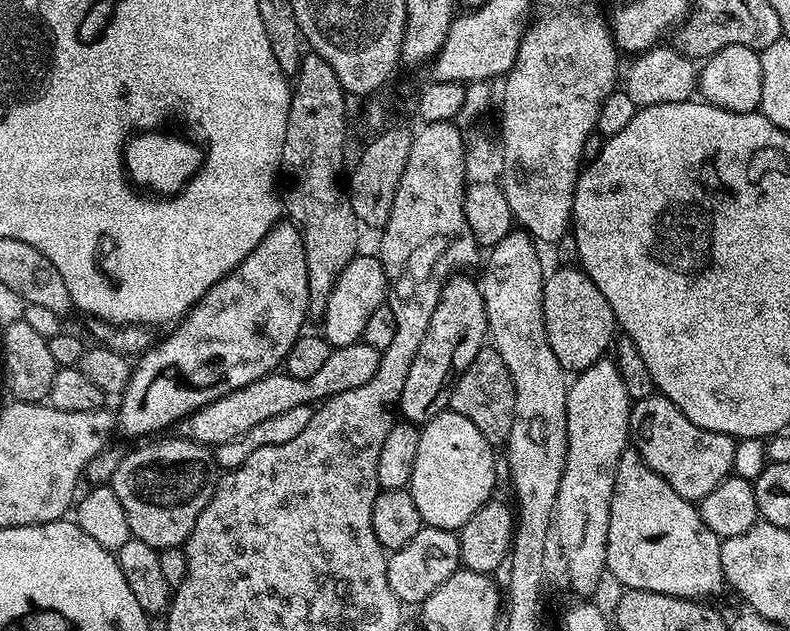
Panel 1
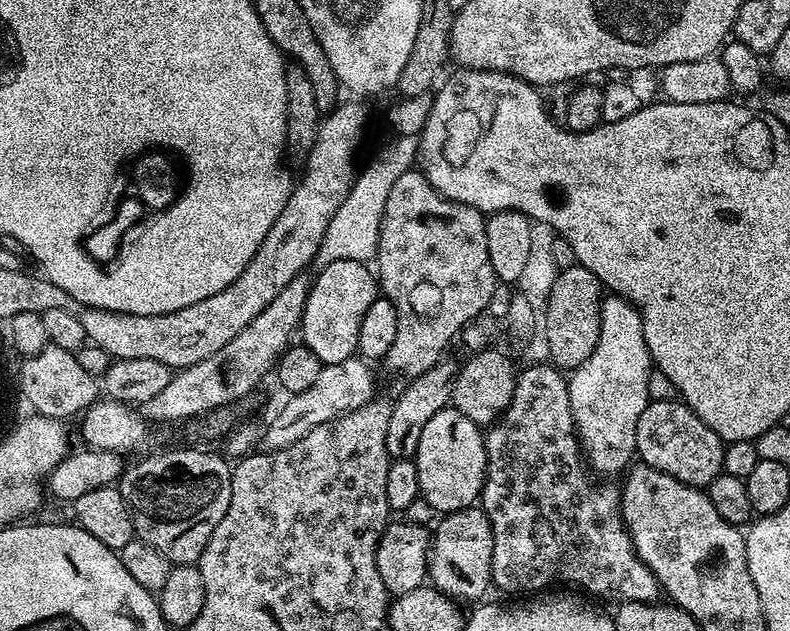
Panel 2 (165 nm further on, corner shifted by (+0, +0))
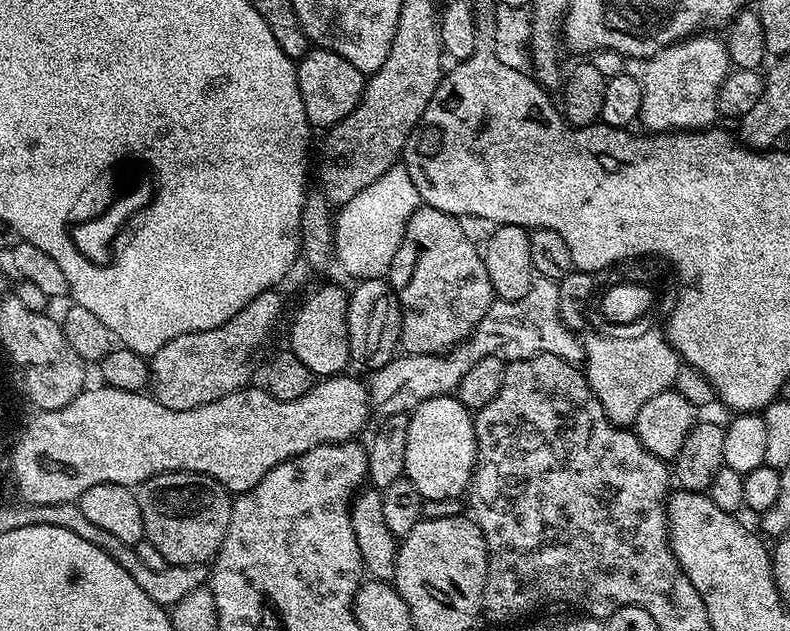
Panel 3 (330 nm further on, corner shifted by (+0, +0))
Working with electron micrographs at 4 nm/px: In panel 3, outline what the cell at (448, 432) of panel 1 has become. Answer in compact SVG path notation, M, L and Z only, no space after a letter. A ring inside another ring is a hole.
M455 395L430 398L412 409L408 416L404 470L408 480L418 486L418 494L422 494L425 500L463 497L472 481L477 459L473 413L464 408Z

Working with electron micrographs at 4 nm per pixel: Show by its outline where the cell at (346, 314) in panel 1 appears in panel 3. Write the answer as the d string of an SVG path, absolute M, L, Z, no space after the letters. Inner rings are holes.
M324 284L317 292L312 292L308 296L308 301L296 312L296 317L292 320L292 329L288 332L290 350L300 359L304 365L311 370L313 377L327 378L338 376L345 371L344 368L350 364L348 354L348 298L349 293L343 292L336 284Z

